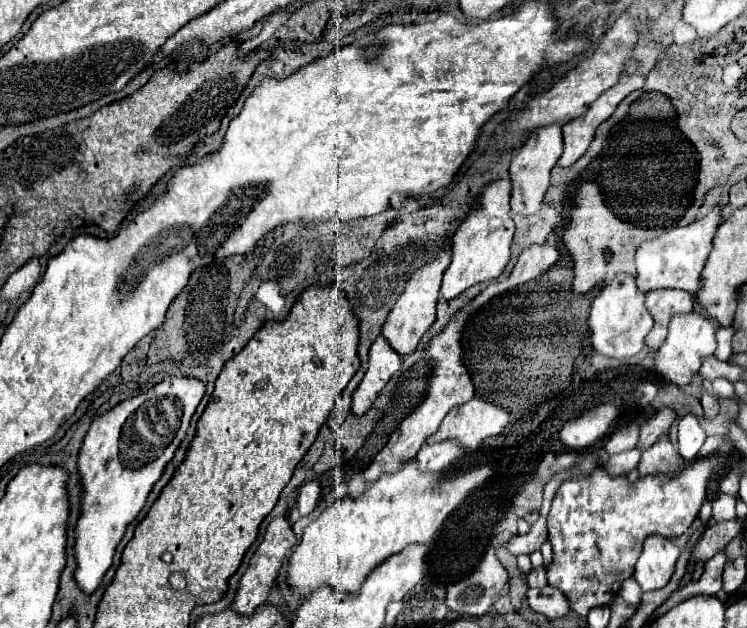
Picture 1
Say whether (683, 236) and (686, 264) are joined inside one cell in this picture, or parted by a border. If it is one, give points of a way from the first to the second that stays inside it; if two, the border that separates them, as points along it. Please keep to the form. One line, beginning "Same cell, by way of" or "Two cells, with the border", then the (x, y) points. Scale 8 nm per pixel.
Same cell, by way of (683, 250)

